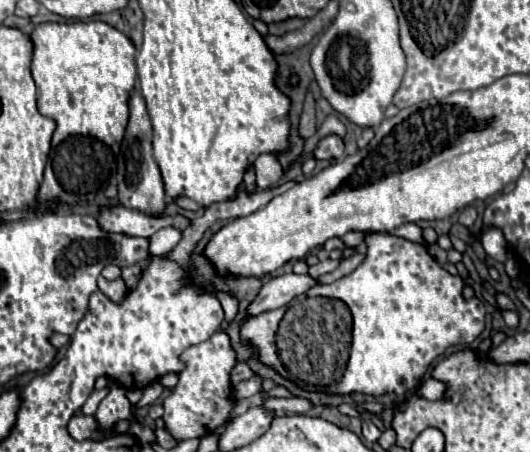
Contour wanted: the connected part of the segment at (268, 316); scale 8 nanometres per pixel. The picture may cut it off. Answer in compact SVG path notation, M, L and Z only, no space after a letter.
M274 309L258 317L250 317L240 329L240 339L256 349L256 357L260 363L272 367L284 378L299 382L298 379L290 376L276 355L276 329L284 313L286 309Z

